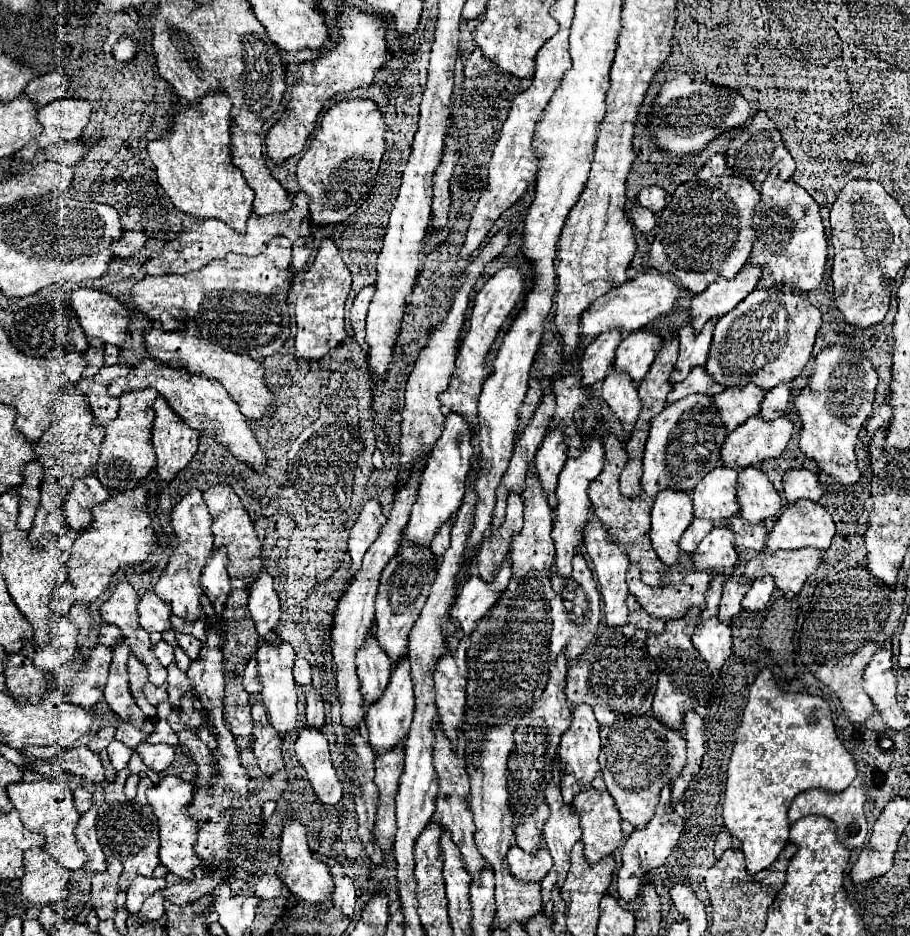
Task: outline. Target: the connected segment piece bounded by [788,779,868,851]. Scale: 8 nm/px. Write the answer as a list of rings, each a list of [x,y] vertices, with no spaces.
[[[854,779],[852,785],[842,791],[842,793],[828,793],[828,791],[822,791],[822,789],[812,789],[812,791],[804,791],[800,793],[794,803],[790,805],[790,811],[788,811],[788,819],[790,819],[790,825],[796,823],[798,819],[802,817],[808,817],[808,815],[820,815],[820,817],[826,817],[830,819],[834,825],[836,825],[836,833],[838,833],[838,839],[842,845],[846,845],[850,851],[858,849],[864,845],[866,841],[866,817],[864,817],[864,789],[862,789],[862,781],[860,779]]]

